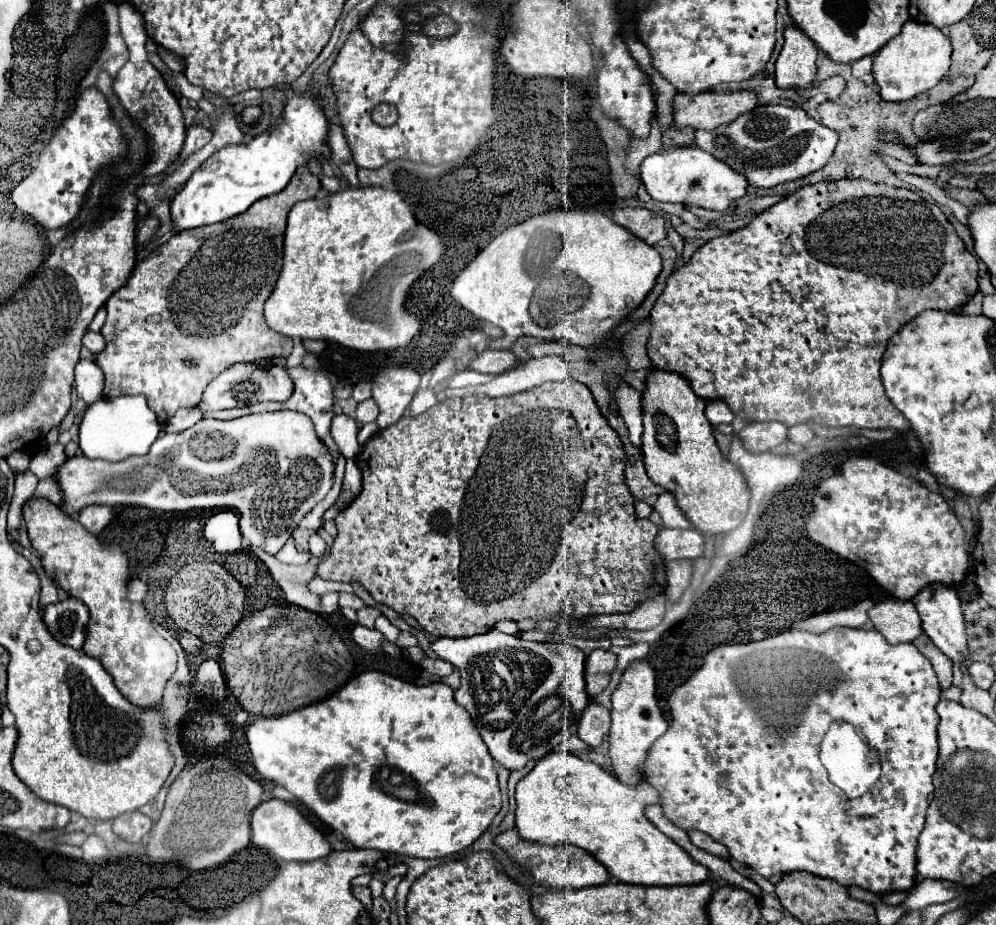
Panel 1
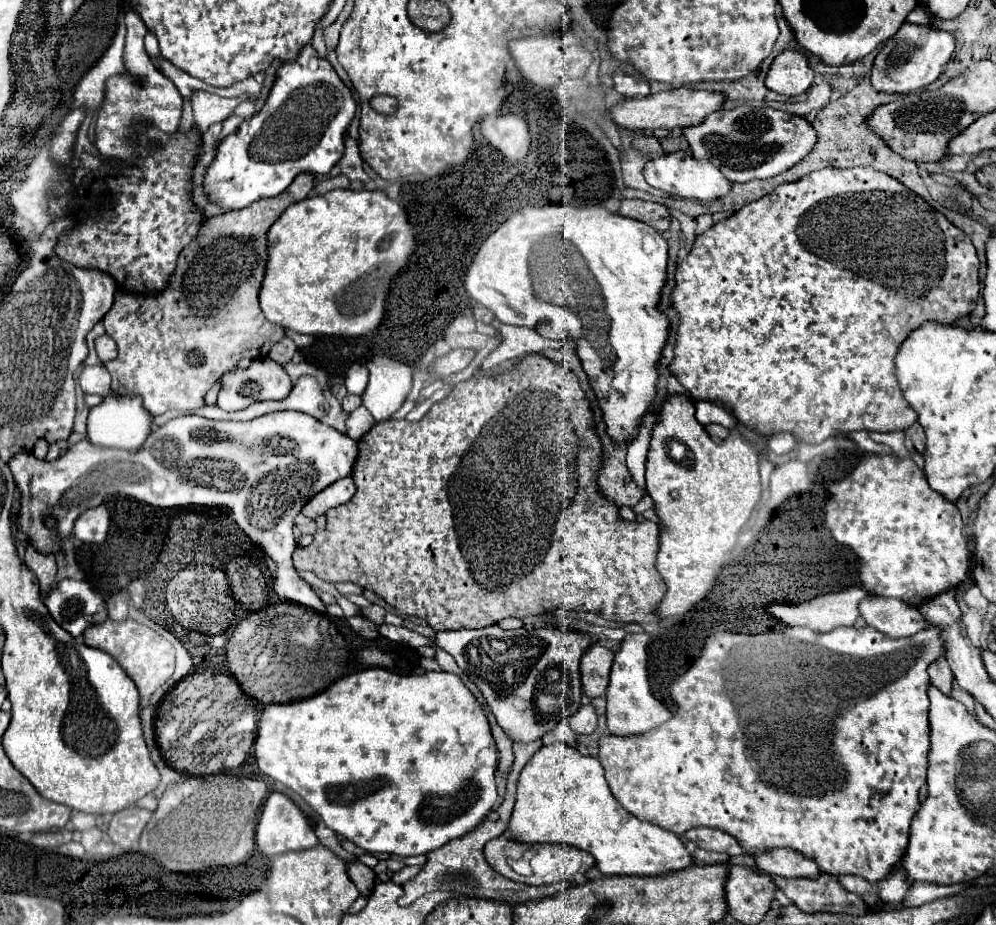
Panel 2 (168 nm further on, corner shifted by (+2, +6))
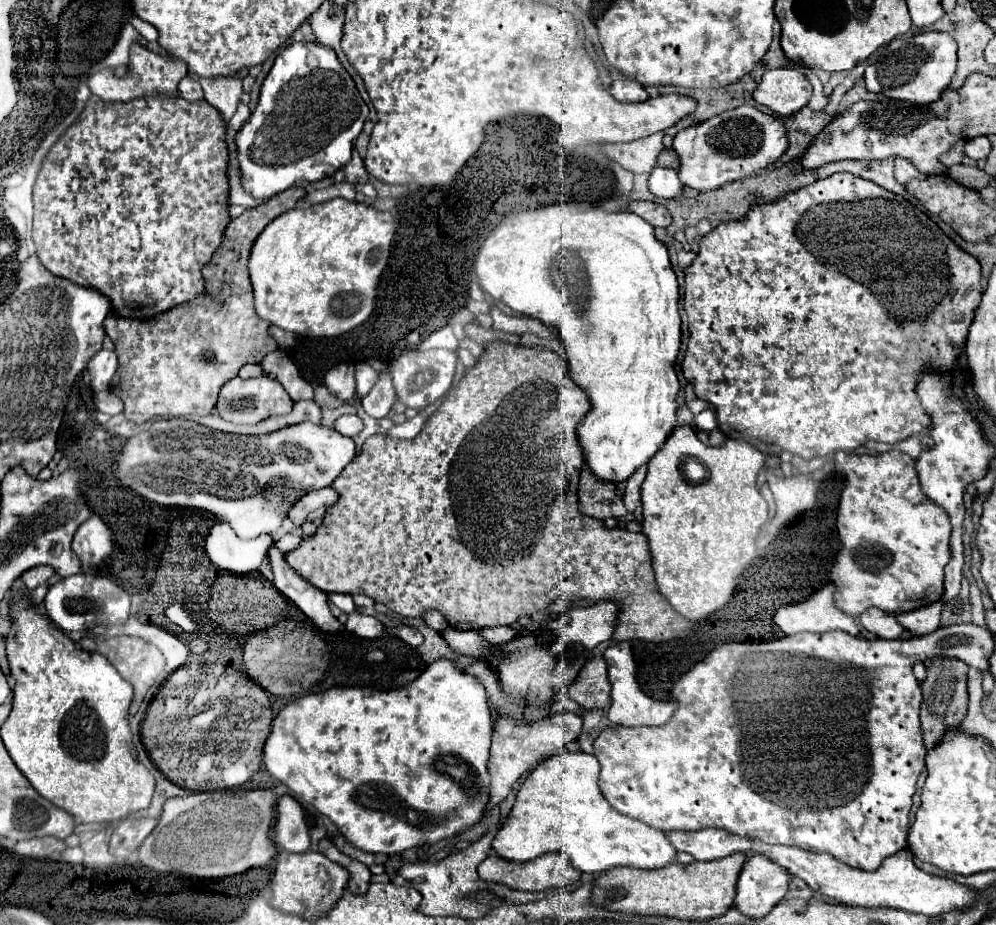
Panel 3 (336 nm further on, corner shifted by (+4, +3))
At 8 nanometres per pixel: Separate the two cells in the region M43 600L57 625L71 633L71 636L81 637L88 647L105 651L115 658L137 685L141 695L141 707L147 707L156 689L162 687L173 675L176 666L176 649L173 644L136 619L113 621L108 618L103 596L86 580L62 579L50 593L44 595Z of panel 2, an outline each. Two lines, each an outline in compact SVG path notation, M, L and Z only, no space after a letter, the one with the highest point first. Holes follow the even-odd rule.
M62 579L50 593L44 595L43 600L55 623L75 638L80 638L83 631L90 625L96 625L108 619L108 609L105 607L103 596L86 580Z
M108 618L102 623L90 625L81 636L88 647L105 651L115 658L119 666L127 673L139 689L141 695L141 707L147 707L156 689L162 687L171 675L176 666L176 649L167 639L164 639L157 631L142 625L136 619L124 621L113 621Z

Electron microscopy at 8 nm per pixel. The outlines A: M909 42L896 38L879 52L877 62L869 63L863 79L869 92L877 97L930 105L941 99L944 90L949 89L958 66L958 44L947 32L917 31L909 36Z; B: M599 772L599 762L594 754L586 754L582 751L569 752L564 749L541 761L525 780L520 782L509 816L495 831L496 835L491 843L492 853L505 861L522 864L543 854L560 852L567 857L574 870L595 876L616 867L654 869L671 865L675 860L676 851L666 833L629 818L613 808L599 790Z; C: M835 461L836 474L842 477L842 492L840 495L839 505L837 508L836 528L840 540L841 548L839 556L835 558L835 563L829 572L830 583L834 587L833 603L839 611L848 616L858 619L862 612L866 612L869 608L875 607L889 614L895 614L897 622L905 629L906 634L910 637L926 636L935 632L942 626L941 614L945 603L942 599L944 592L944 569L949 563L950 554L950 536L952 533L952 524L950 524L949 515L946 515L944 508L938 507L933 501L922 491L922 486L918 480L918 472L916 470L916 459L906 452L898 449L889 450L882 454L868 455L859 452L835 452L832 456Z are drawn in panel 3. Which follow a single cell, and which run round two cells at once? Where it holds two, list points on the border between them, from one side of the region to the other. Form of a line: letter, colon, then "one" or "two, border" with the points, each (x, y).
A: one
B: one
C: two, border (941, 599), (926, 603), (915, 609), (901, 611), (896, 615)

